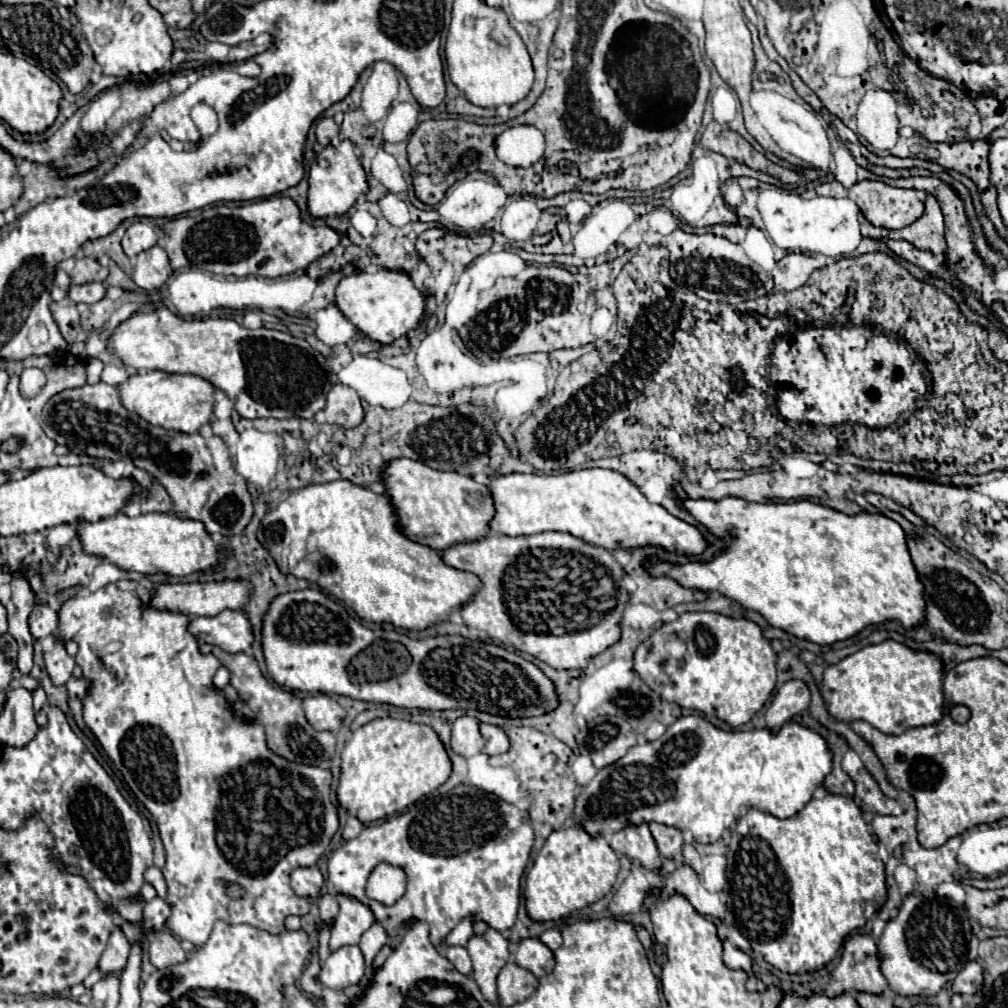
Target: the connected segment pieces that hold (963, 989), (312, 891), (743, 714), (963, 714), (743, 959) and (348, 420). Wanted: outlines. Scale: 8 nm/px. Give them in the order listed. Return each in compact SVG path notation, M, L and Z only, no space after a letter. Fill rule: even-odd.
M969 961L959 975L953 981L953 993L961 993L961 995L973 995L979 993L983 987L983 969L977 961Z
M297 867L291 873L291 887L299 897L317 899L323 887L323 875L317 867Z
M683 613L683 615L679 615L677 621L665 623L659 629L655 629L653 635L647 641L643 641L633 655L635 671L639 673L639 677L663 699L675 701L681 707L695 709L705 715L717 715L731 727L749 723L751 717L763 709L763 705L771 697L775 683L777 683L775 661L777 661L777 653L773 651L769 639L763 637L761 627L757 623L753 623L749 619L725 617L721 613ZM677 631L681 631L685 635L683 641L687 645L687 651L681 659L671 657L665 649L667 637Z
M953 705L953 707L949 709L949 715L951 715L951 719L953 719L955 723L965 723L971 713L969 713L969 709L967 709L965 705Z
M731 941L723 943L723 963L731 969L751 971L751 957L745 955L741 949L737 949Z
M335 385L327 395L325 415L327 415L327 423L335 423L345 429L353 429L363 423L365 409L361 405L359 395L353 389Z

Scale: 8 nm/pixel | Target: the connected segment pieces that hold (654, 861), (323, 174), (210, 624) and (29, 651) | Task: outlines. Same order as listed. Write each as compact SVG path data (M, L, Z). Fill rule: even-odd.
M629 823L621 831L613 833L609 837L609 845L617 851L627 855L629 859L637 859L647 869L659 869L661 867L661 855L655 847L653 835L649 833L649 827L645 823L633 825Z
M341 141L337 147L327 145L321 155L317 155L315 163L309 171L309 213L311 217L327 217L327 215L345 215L355 201L369 191L365 169L355 155L355 145L351 141Z
M225 609L215 617L193 617L189 621L189 633L199 643L217 645L229 653L249 651L253 641L247 615L233 609Z
M13 575L11 581L11 599L5 605L9 615L9 633L17 639L19 657L17 667L23 673L29 673L33 667L33 635L29 631L29 613L35 605L35 593L31 591L23 575Z

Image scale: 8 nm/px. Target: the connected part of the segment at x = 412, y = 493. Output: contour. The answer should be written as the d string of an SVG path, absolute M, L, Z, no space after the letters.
M393 459L381 471L383 487L399 517L399 529L415 543L443 551L461 541L477 541L485 535L493 517L493 501L485 485L455 471L435 471L411 459Z

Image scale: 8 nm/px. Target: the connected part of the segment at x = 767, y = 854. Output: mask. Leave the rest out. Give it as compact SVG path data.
M825 795L823 799L811 799L797 815L793 815L789 819L777 819L777 817L773 817L769 813L759 811L759 809L749 809L747 815L743 815L737 821L735 833L731 837L729 851L727 851L727 871L725 871L725 875L727 875L725 899L727 899L729 911L735 917L737 929L743 933L743 937L749 939L751 947L755 951L759 951L767 963L771 963L779 971L787 971L787 973L817 971L819 967L823 967L825 963L829 963L837 955L839 947L843 945L843 939L853 929L863 927L867 923L867 919L881 909L881 905L885 903L885 897L887 897L887 889L885 889L885 867L883 867L883 861L877 857L877 843L875 843L873 835L869 833L867 823L861 817L861 809L855 805L853 797L845 797L845 795Z

